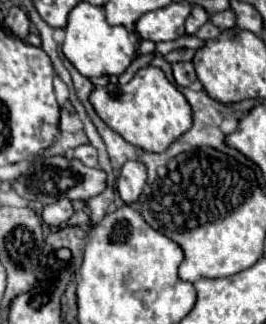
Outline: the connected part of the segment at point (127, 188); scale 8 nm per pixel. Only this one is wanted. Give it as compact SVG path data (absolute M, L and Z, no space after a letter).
M126 161L120 171L120 177L116 179L120 199L124 203L138 201L144 185L146 185L146 167L140 161Z

